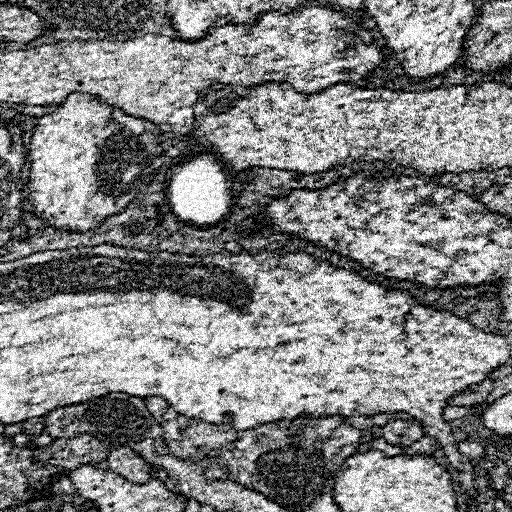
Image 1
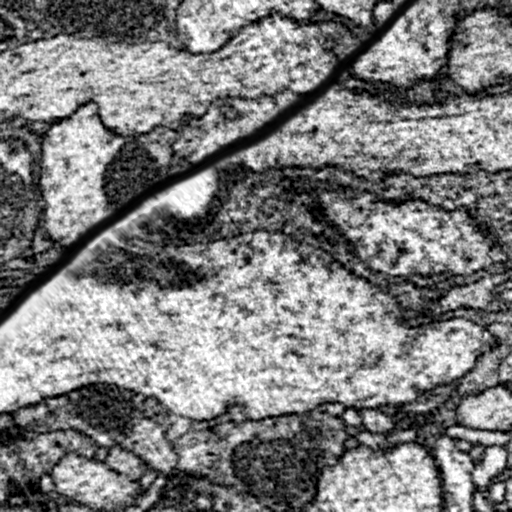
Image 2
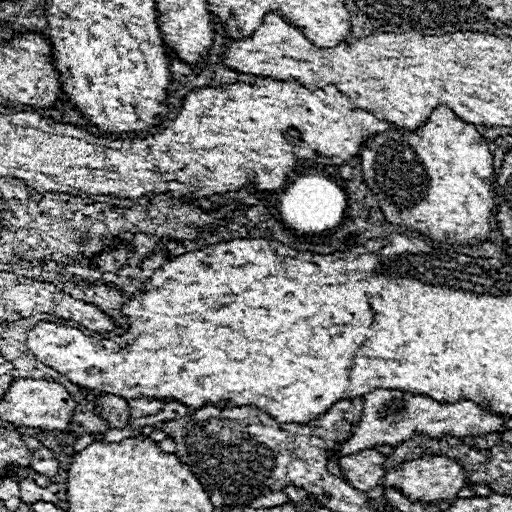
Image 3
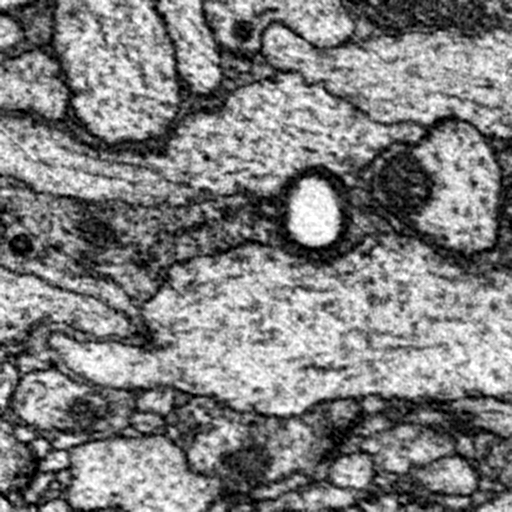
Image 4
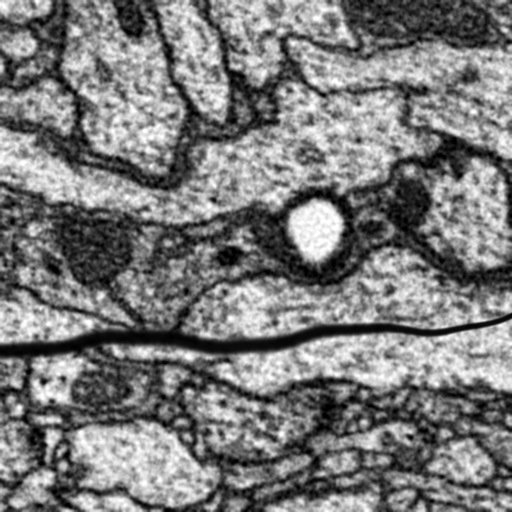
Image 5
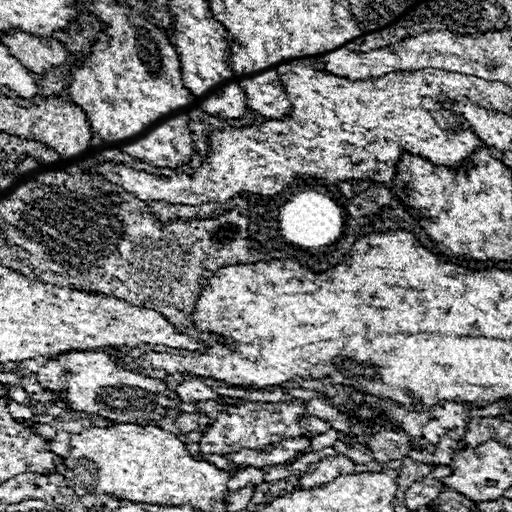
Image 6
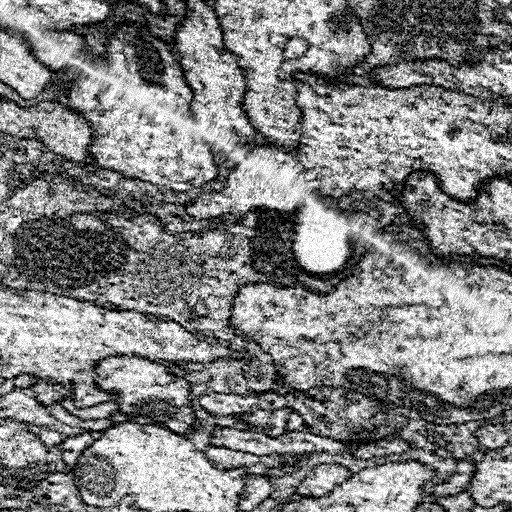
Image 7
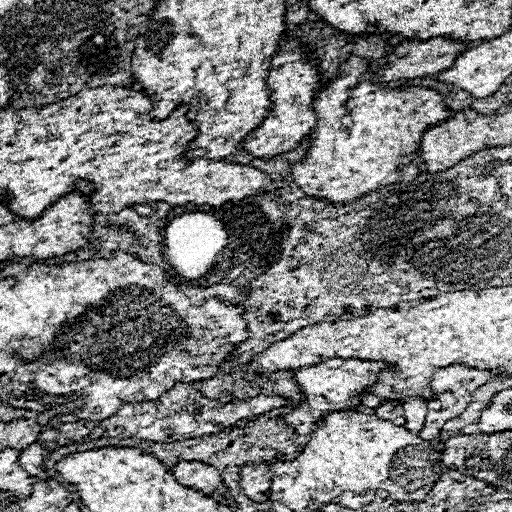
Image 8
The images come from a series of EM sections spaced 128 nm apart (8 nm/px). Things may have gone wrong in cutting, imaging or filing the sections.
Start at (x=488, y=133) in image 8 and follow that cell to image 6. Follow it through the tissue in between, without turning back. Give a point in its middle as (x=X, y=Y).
(x=57, y=124)

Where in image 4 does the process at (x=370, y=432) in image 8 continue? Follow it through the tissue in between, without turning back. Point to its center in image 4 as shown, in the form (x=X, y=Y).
(x=149, y=478)

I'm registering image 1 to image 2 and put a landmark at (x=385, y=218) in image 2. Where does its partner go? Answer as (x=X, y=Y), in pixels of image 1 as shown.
(x=397, y=224)

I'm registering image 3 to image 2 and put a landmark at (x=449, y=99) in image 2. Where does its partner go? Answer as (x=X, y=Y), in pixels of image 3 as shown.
(x=51, y=104)

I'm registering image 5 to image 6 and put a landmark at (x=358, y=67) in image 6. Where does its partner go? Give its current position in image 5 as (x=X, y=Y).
(x=363, y=80)

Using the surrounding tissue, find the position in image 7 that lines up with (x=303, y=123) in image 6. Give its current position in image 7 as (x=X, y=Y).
(x=304, y=130)

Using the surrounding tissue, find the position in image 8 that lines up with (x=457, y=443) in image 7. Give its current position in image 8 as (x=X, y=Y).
(x=58, y=440)

